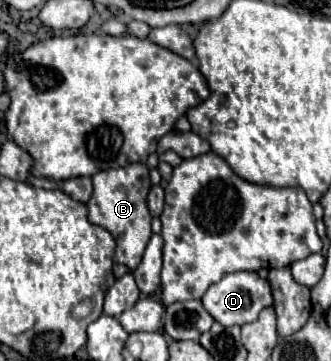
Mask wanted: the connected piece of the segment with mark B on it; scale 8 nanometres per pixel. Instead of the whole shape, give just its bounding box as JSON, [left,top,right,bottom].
[88,164,152,272]

